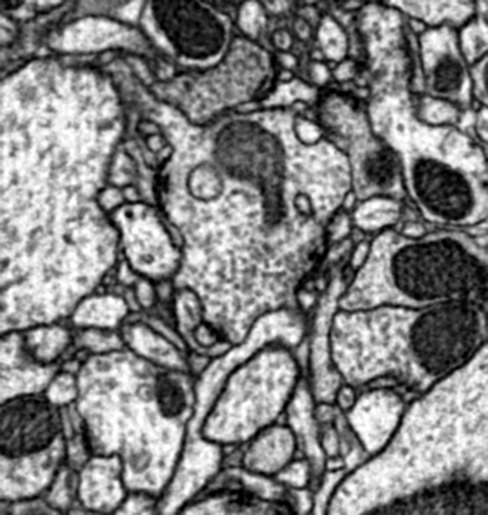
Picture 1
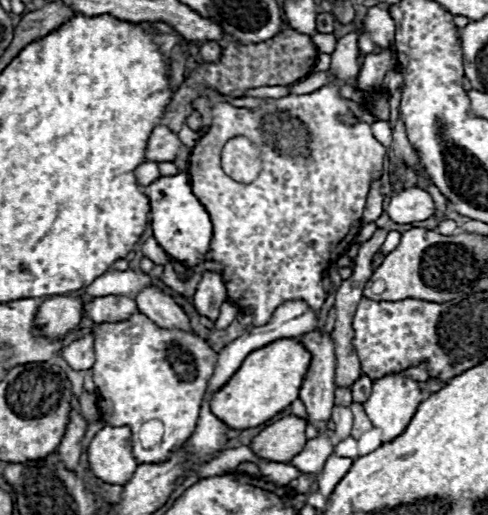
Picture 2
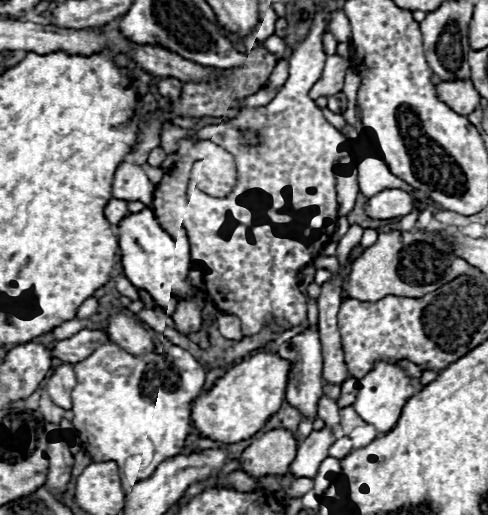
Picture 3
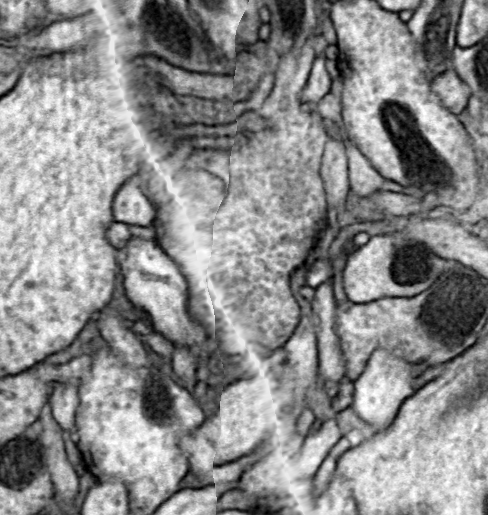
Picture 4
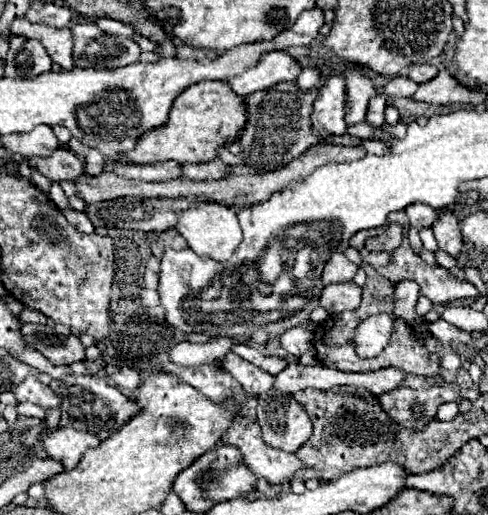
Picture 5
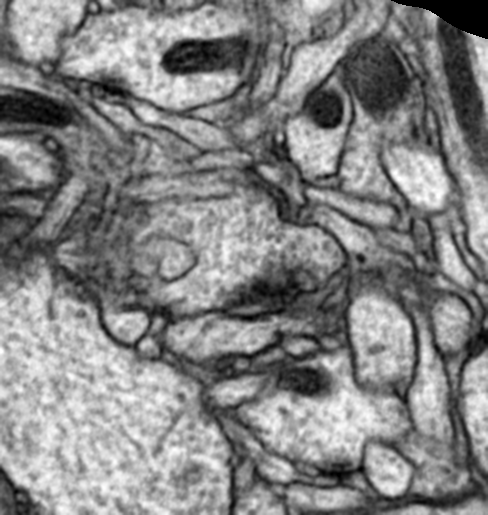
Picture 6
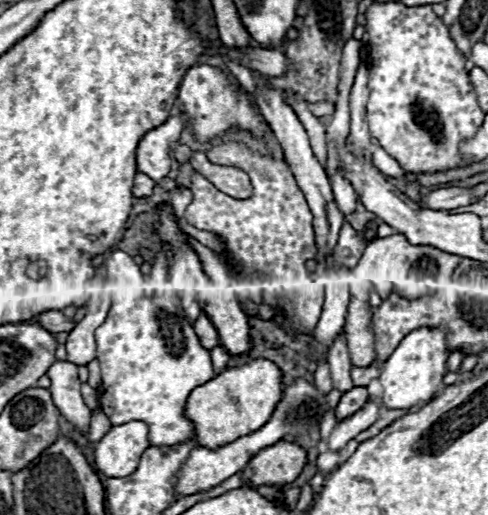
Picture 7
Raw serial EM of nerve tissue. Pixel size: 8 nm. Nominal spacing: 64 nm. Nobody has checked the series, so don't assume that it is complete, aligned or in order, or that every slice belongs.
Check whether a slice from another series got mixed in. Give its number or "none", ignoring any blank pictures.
5

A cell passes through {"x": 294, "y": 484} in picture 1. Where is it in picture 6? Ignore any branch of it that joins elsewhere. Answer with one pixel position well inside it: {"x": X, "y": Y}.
{"x": 448, "y": 258}

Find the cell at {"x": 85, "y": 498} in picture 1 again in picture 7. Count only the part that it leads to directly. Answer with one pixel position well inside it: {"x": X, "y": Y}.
{"x": 118, "y": 455}

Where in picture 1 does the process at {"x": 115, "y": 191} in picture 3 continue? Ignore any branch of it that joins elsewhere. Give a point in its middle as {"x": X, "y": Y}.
{"x": 121, "y": 169}

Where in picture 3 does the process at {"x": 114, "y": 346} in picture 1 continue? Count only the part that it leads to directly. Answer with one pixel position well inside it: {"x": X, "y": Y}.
{"x": 73, "y": 350}

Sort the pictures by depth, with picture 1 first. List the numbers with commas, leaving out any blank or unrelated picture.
1, 2, 3, 4, 6, 7

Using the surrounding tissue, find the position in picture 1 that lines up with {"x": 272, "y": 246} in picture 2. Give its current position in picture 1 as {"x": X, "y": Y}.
{"x": 245, "y": 264}

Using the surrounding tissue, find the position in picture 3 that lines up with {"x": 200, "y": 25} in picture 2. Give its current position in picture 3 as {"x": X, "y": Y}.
{"x": 153, "y": 58}

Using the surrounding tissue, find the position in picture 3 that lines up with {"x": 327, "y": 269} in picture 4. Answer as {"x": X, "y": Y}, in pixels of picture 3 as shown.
{"x": 335, "y": 266}

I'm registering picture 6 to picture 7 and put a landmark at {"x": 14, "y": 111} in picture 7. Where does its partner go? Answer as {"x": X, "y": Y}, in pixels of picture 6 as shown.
{"x": 35, "y": 438}

